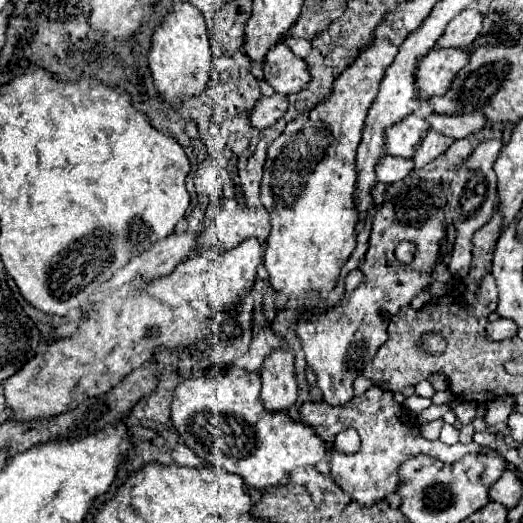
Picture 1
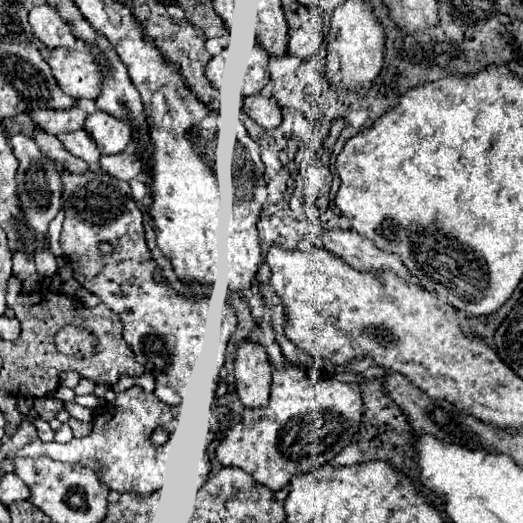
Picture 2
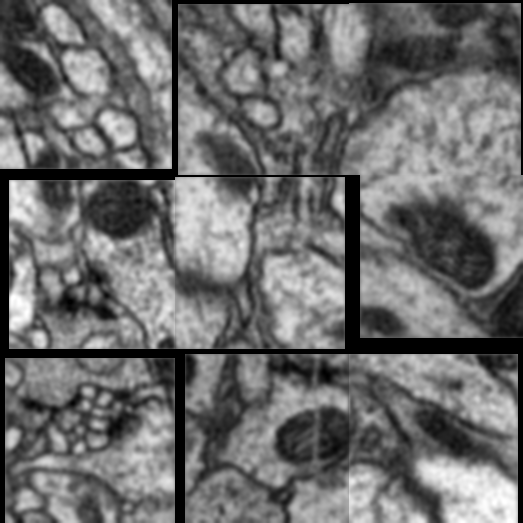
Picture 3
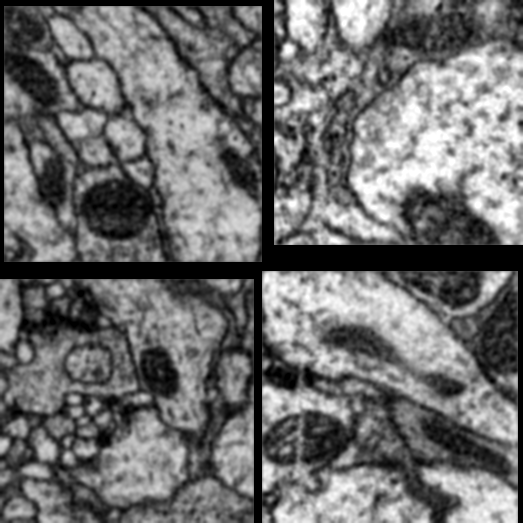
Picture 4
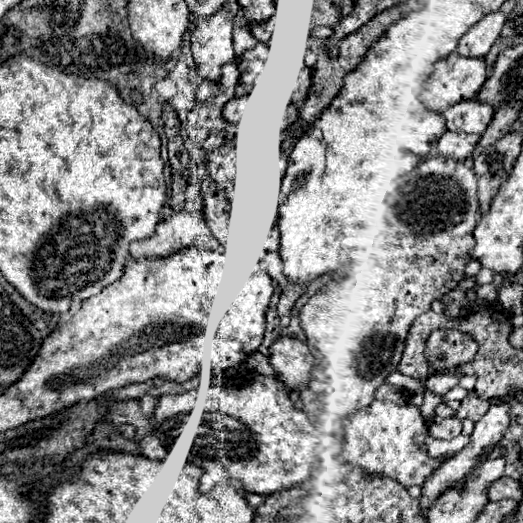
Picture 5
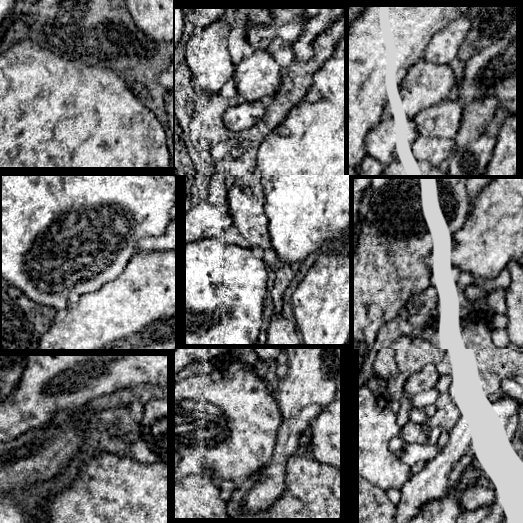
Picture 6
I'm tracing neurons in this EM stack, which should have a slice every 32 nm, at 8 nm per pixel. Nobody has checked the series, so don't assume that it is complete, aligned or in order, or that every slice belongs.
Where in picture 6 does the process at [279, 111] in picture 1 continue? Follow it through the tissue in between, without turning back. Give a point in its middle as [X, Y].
[237, 118]

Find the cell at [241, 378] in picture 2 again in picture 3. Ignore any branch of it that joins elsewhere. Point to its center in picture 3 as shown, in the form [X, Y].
[251, 374]

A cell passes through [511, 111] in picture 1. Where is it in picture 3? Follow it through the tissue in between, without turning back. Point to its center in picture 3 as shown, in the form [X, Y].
[23, 74]

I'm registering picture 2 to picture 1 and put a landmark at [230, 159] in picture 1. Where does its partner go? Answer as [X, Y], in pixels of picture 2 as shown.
[295, 160]

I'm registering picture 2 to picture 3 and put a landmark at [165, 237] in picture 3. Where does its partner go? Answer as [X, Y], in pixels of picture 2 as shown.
[146, 230]

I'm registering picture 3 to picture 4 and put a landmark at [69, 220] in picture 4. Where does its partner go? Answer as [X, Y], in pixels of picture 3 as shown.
[74, 220]

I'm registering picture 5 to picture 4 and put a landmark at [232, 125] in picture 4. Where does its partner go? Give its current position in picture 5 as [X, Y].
[311, 132]

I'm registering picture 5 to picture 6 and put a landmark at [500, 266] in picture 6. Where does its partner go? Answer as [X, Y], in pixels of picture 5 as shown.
[516, 265]

